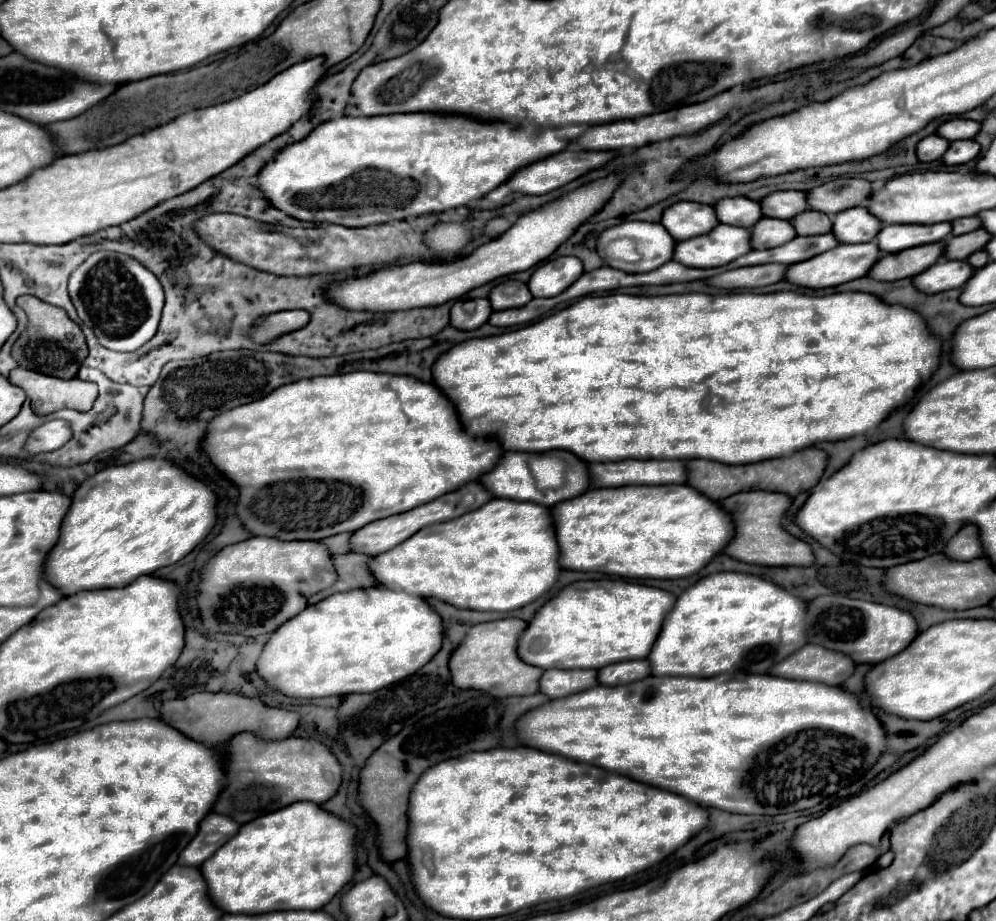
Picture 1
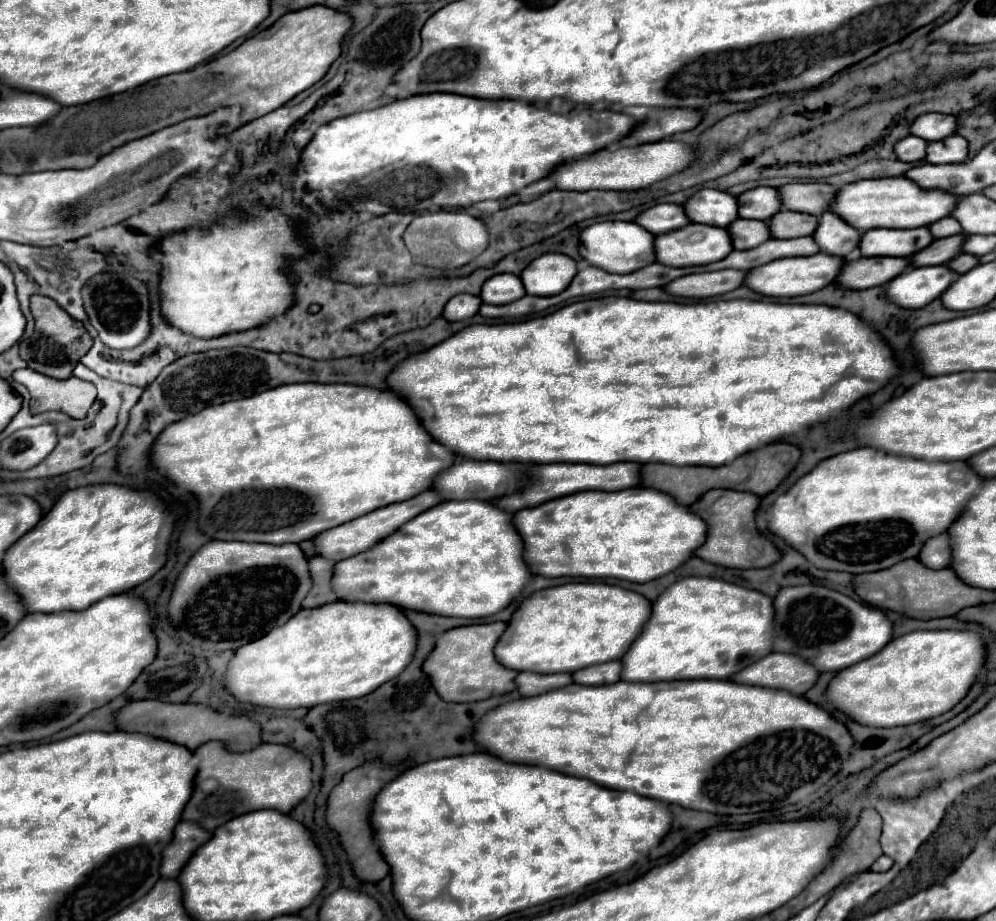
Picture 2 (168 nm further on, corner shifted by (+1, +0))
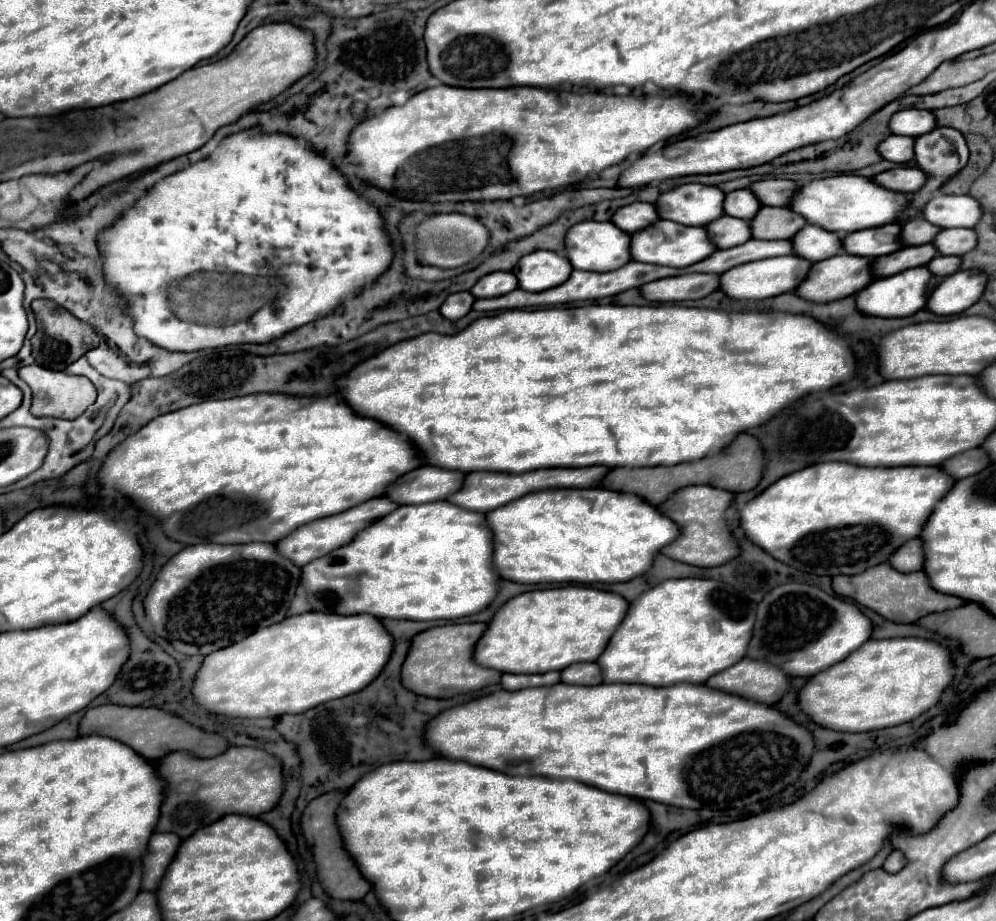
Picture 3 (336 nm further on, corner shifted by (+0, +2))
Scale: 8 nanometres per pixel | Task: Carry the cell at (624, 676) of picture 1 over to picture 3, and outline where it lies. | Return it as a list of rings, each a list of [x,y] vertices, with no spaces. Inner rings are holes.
[[[575,663],[561,671],[561,681],[571,683],[571,685],[599,685],[599,683],[603,683],[601,669],[597,663]]]

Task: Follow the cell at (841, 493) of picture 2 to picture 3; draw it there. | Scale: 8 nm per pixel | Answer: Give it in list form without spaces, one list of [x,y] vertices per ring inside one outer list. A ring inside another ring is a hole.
[[[811,465],[781,477],[739,509],[743,535],[771,557],[803,573],[855,575],[885,563],[905,541],[917,537],[933,505],[955,479],[939,467]]]

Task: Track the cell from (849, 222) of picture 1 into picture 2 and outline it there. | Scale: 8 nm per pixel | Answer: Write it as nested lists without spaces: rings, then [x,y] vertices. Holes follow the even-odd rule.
[[[832,211],[822,213],[818,229],[814,231],[814,237],[824,253],[846,257],[854,249],[858,249],[858,241],[862,239],[862,229],[852,227],[842,217],[838,217]]]

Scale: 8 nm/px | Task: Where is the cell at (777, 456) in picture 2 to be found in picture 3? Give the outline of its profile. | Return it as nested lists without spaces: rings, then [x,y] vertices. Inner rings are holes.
[[[737,435],[735,443],[729,443],[723,447],[719,455],[713,455],[711,459],[701,459],[695,463],[681,463],[675,467],[641,467],[641,469],[631,469],[631,467],[621,467],[621,469],[609,469],[603,479],[597,483],[597,487],[619,491],[619,493],[631,493],[641,497],[643,501],[651,505],[663,503],[673,491],[687,487],[687,485],[711,485],[717,489],[727,489],[733,493],[739,491],[749,491],[753,489],[763,471],[763,451],[759,447],[759,441],[755,437],[747,435]]]

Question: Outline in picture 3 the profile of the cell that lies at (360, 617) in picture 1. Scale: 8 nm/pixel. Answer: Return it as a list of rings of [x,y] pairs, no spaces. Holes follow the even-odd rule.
[[[303,613],[287,617],[281,623],[253,631],[245,639],[207,655],[195,673],[191,695],[203,709],[241,719],[281,717],[285,711],[307,711],[321,703],[341,699],[367,687],[385,667],[393,651],[393,639],[385,627],[371,615],[327,615],[327,613]]]

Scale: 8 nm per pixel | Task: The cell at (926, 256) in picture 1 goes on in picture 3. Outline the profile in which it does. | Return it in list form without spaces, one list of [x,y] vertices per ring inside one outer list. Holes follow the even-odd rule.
[[[843,253],[843,255],[833,255],[831,259],[813,263],[811,271],[807,273],[807,279],[803,279],[803,283],[799,283],[799,289],[795,289],[795,295],[805,301],[813,301],[813,303],[829,303],[829,301],[837,301],[837,299],[855,295],[857,291],[867,287],[871,281],[873,281],[871,259]]]

